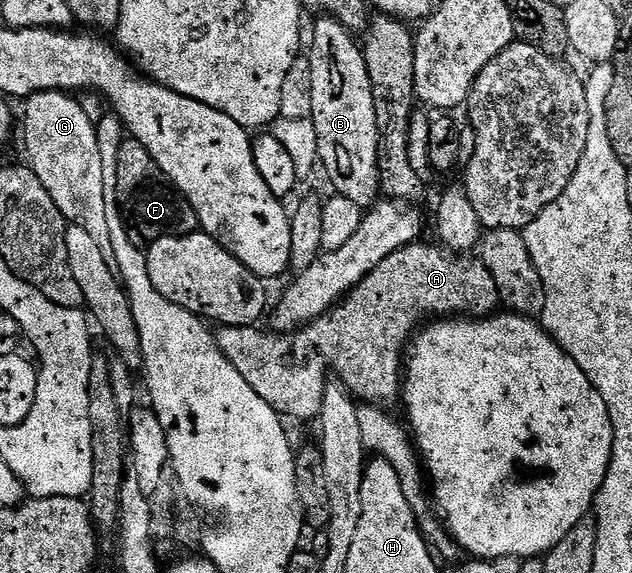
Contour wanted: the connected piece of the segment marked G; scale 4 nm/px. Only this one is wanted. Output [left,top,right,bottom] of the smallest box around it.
[22,89,117,270]

